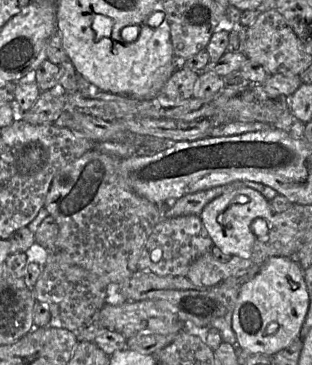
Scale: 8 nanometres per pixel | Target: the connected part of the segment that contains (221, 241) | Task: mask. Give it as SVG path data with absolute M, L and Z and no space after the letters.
M237 188L209 202L199 217L214 246L232 256L248 257L258 239L253 231L253 223L257 219L263 220L268 228L273 215L269 201L261 193L251 188Z

